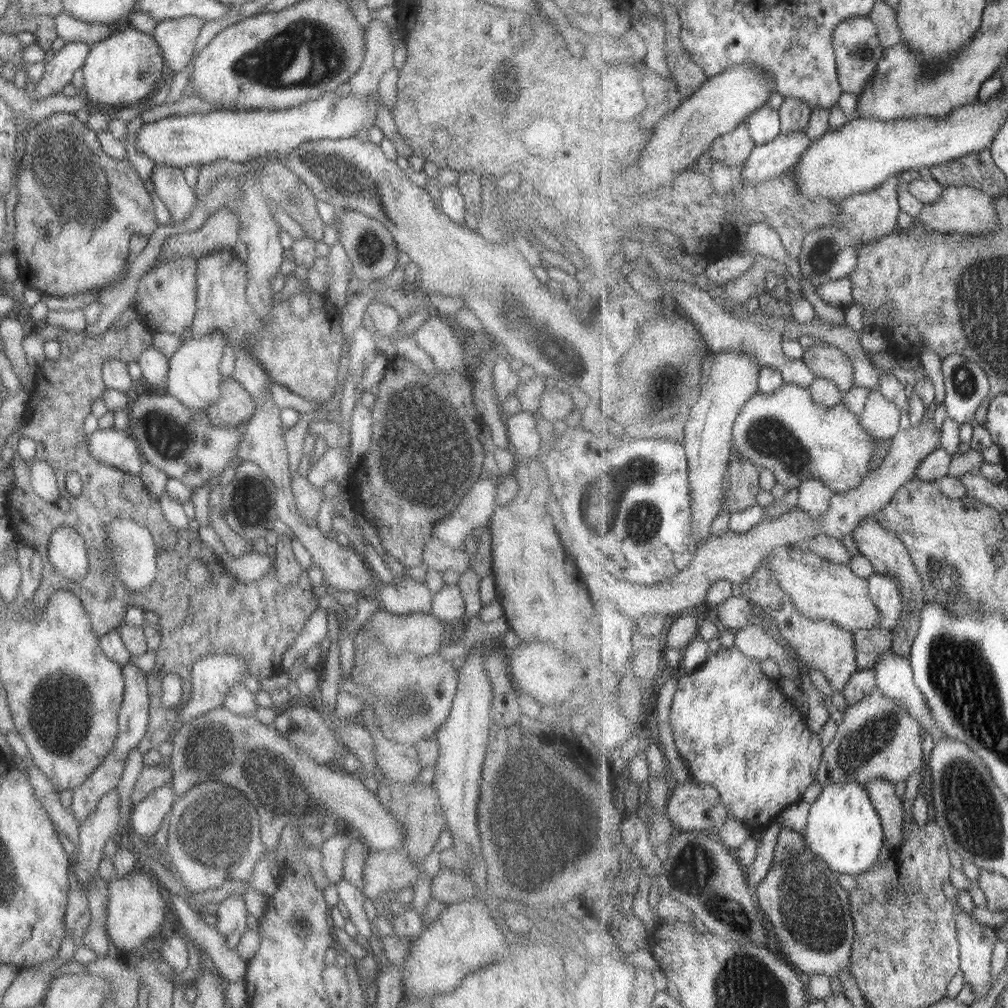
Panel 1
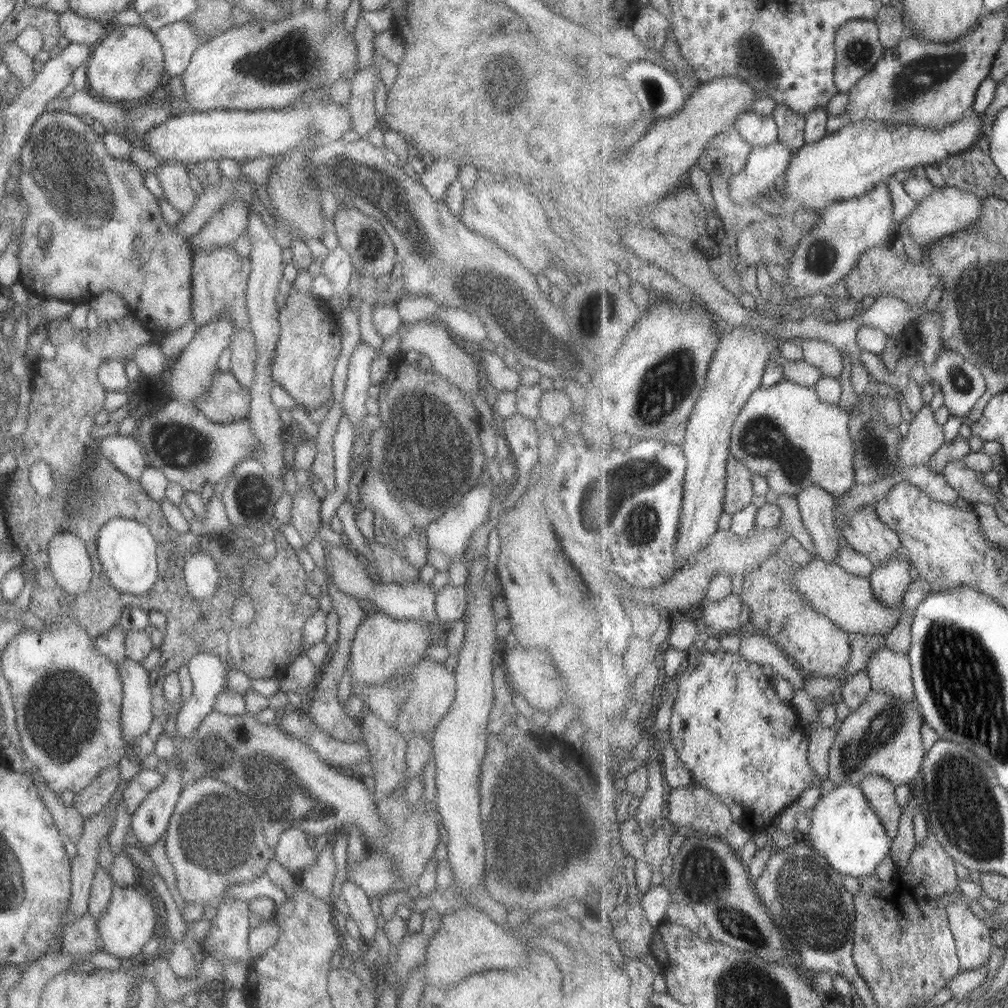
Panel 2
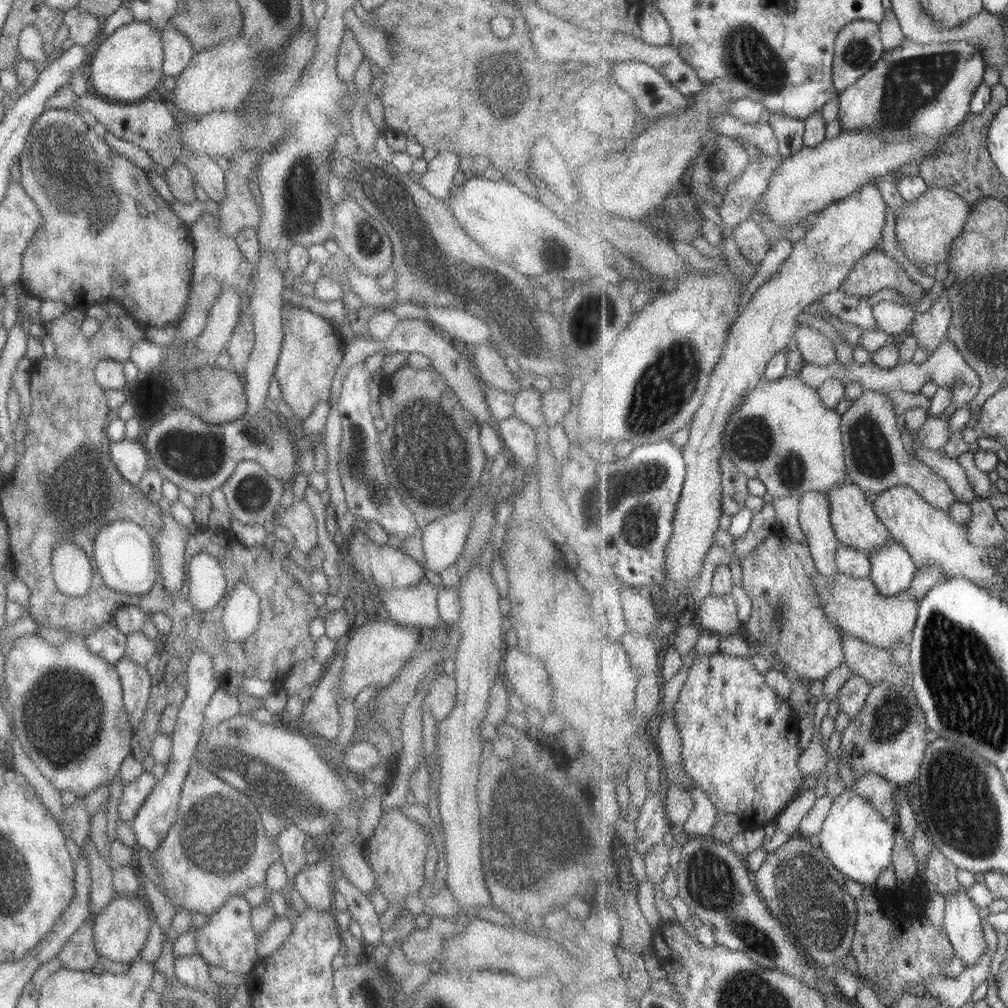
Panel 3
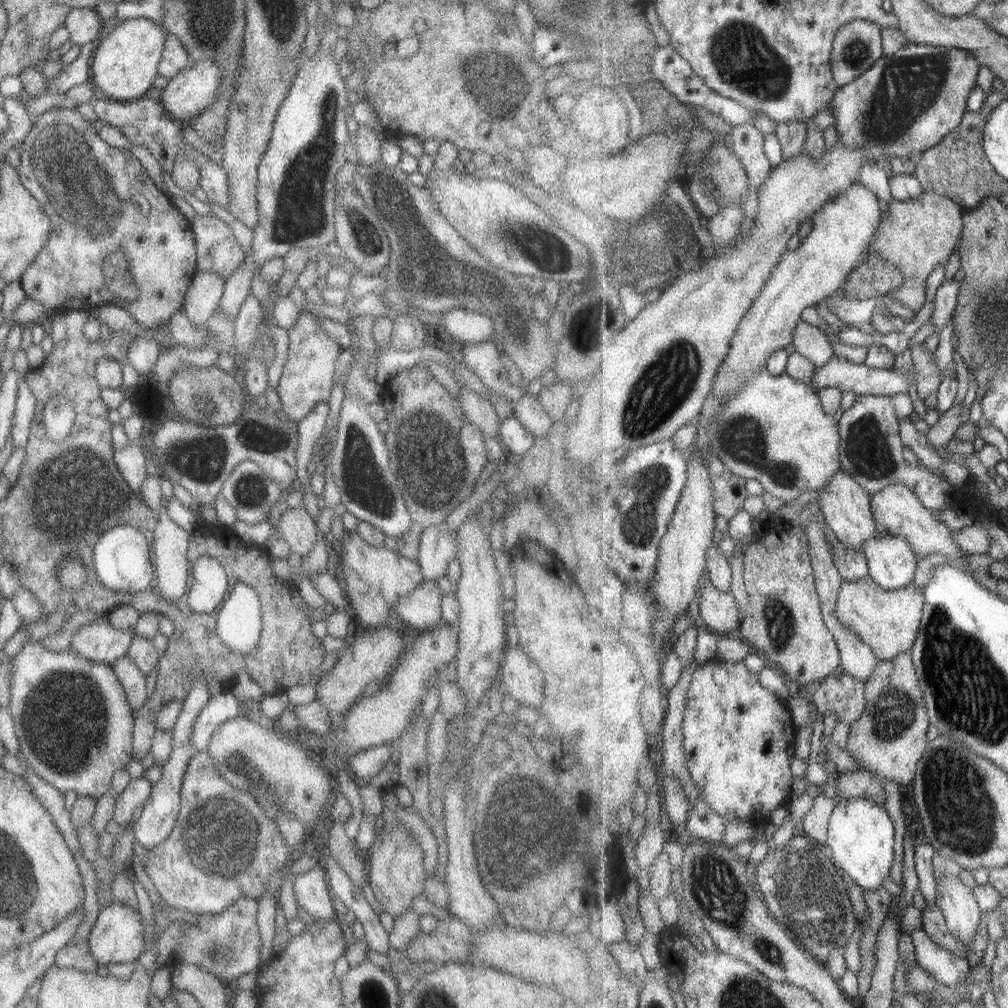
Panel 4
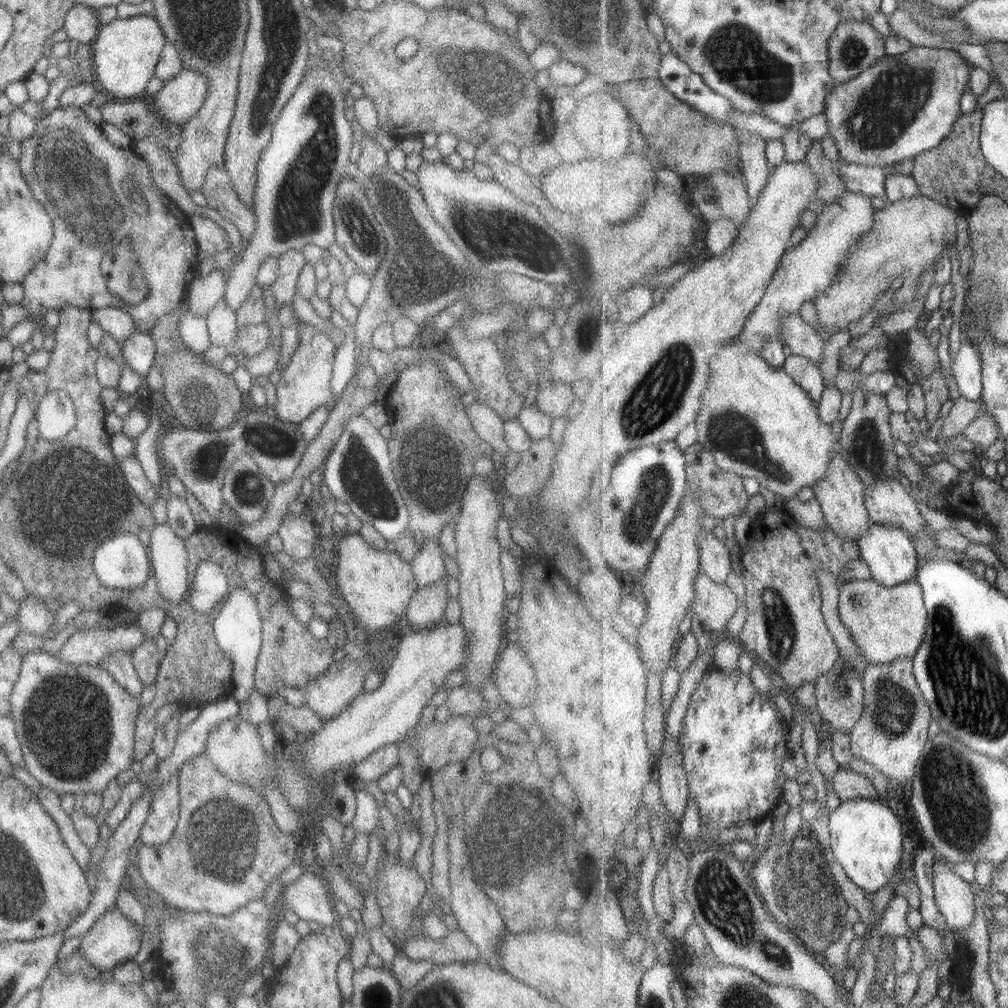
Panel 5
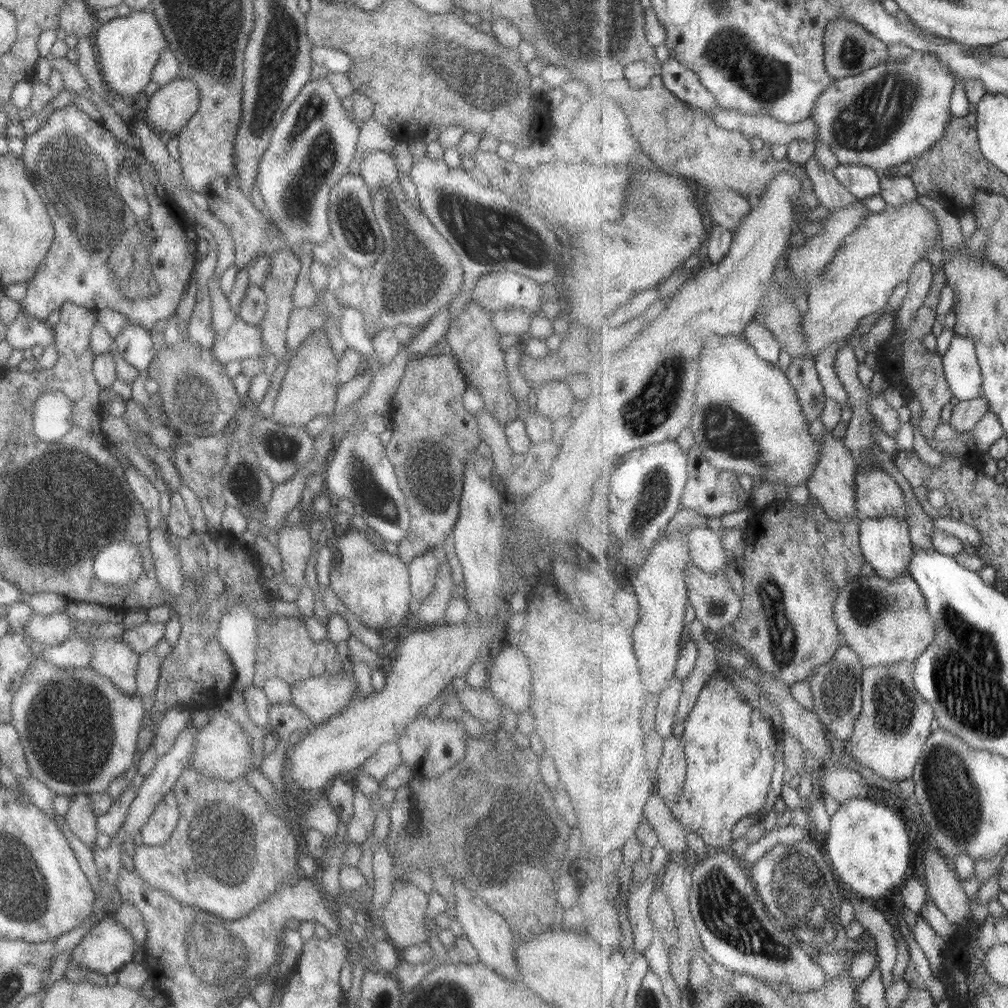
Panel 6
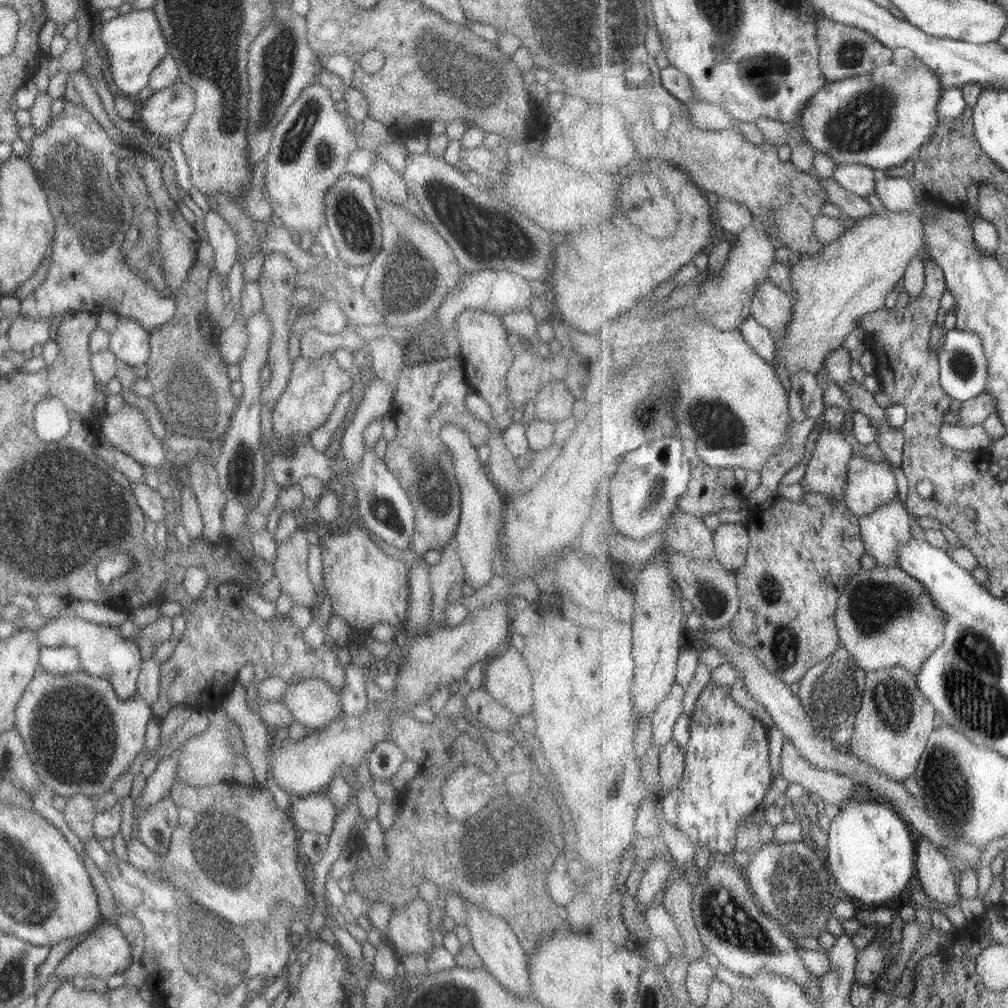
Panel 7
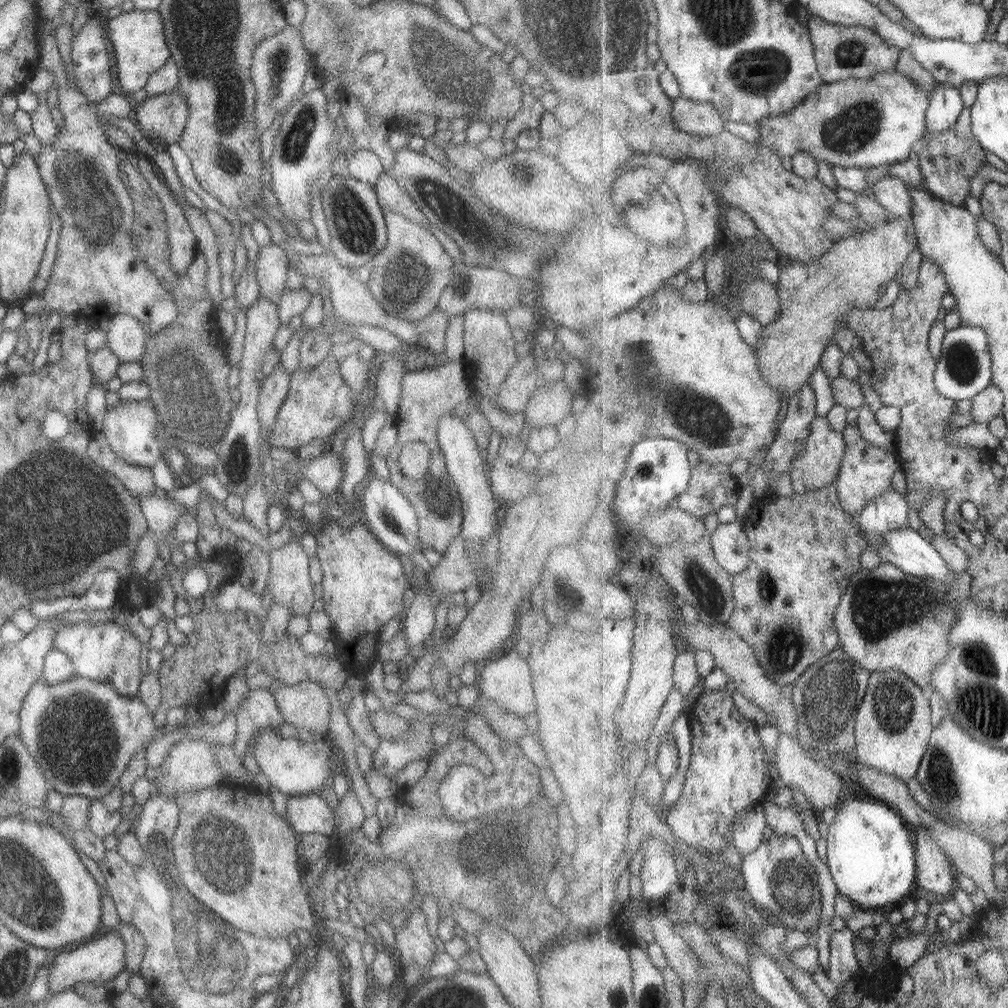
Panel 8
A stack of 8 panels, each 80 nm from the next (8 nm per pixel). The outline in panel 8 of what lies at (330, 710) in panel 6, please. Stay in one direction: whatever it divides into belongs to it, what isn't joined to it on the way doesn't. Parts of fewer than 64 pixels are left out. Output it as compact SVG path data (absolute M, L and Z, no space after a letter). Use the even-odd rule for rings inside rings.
M304 680L293 685L279 687L273 694L275 706L282 722L297 729L304 737L325 735L328 730L328 710L330 693L313 680Z

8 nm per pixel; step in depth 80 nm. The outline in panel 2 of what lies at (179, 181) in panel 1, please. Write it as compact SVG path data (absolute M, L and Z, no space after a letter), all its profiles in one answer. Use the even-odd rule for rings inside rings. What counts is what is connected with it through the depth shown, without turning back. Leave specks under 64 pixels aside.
M158 162L153 170L161 188L165 200L175 210L185 214L194 203L196 194L188 185L186 166L181 164Z

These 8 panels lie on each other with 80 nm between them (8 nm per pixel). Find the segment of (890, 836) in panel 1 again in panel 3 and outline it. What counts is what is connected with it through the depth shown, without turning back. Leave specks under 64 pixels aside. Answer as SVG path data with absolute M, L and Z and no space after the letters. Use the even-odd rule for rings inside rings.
M865 773L863 776L858 776L854 785L849 787L852 787L855 792L871 801L891 824L896 824L896 822L899 824L899 818L898 821L895 820L895 814L893 813L893 808L895 808L895 800L893 800L895 787L893 787L891 781L875 773Z

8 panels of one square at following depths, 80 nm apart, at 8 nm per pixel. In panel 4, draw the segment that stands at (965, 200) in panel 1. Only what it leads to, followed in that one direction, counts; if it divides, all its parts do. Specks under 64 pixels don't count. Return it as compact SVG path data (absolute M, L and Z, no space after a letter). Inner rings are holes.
M923 192L911 200L893 199L887 204L887 211L882 216L877 234L871 241L867 257L882 258L886 262L896 264L904 273L905 284L902 290L894 295L894 299L902 306L915 313L925 302L925 280L940 264L947 264L964 229L964 214L967 208L952 198L938 192Z

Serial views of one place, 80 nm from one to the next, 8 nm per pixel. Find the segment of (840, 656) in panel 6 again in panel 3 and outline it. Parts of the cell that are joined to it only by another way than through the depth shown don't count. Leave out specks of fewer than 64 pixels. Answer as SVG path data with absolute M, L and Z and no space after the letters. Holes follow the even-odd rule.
M851 675L837 692L838 706L852 720L864 708L872 689L872 684L862 676Z

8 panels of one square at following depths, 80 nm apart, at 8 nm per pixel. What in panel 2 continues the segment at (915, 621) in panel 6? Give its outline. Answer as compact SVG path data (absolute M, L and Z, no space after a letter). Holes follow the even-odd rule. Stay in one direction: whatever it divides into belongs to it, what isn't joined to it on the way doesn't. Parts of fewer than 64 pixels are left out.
M815 556L807 566L794 568L792 581L806 603L812 604L812 609L828 616L829 620L851 636L889 635L902 619L902 604L888 607L876 597L869 578L855 576L837 562L828 564L819 556Z

